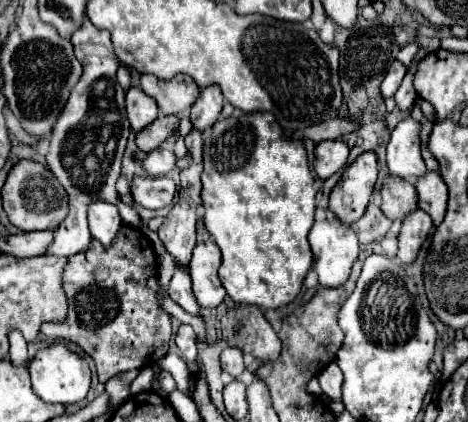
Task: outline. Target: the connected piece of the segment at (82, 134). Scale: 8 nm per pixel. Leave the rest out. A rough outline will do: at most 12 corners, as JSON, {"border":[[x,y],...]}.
{"border":[[88,17],[72,33],[84,75],[50,137],[70,213],[48,253],[84,253],[90,203],[140,215],[114,187],[130,135],[120,63]]}

